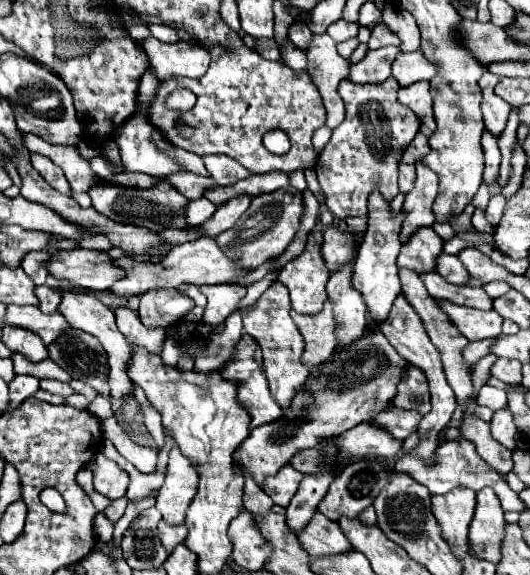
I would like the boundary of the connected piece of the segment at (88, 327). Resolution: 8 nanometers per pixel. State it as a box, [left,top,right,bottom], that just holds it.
[59,290,133,400]

